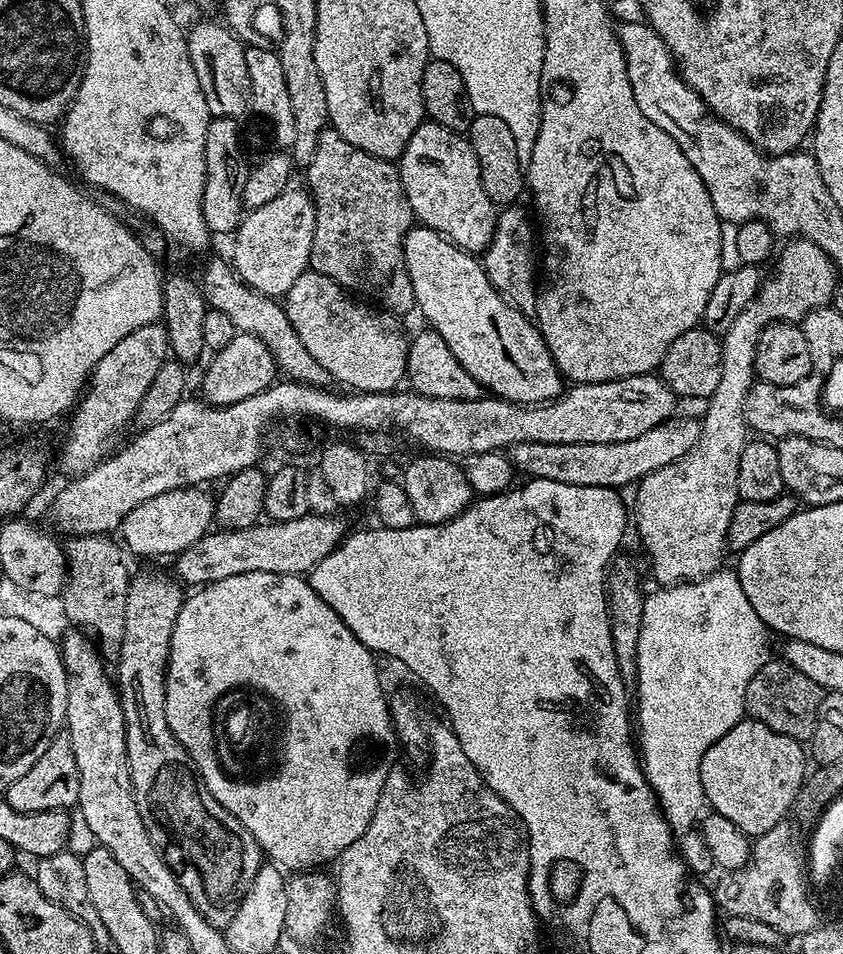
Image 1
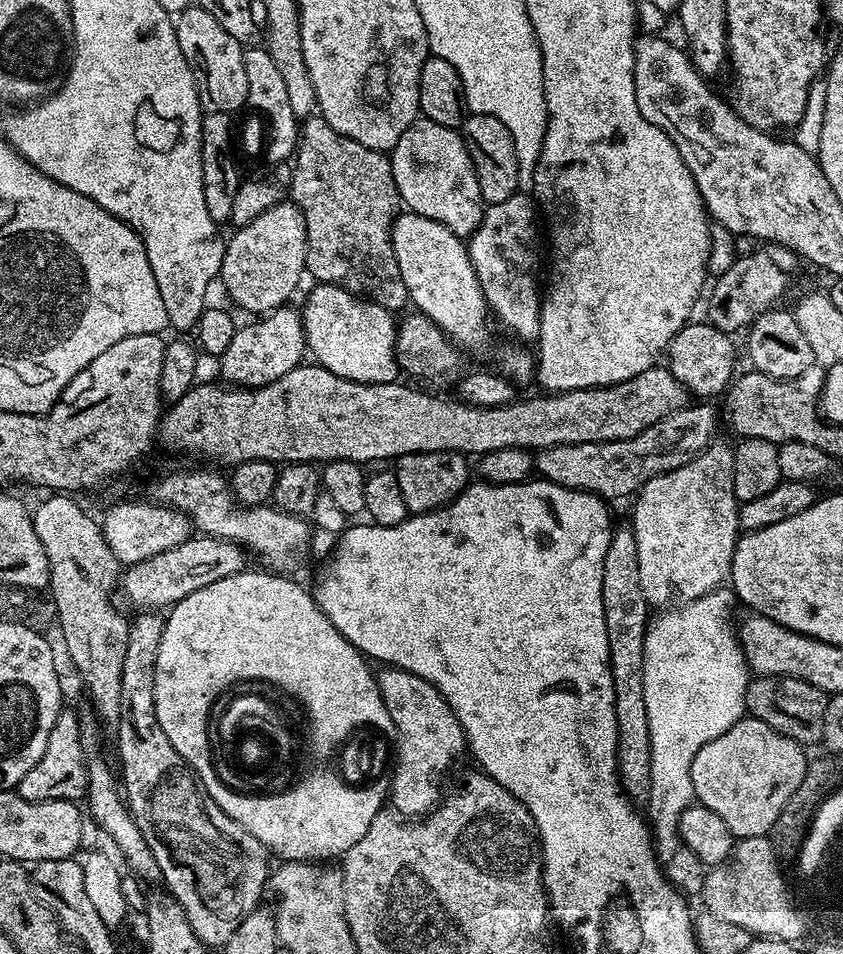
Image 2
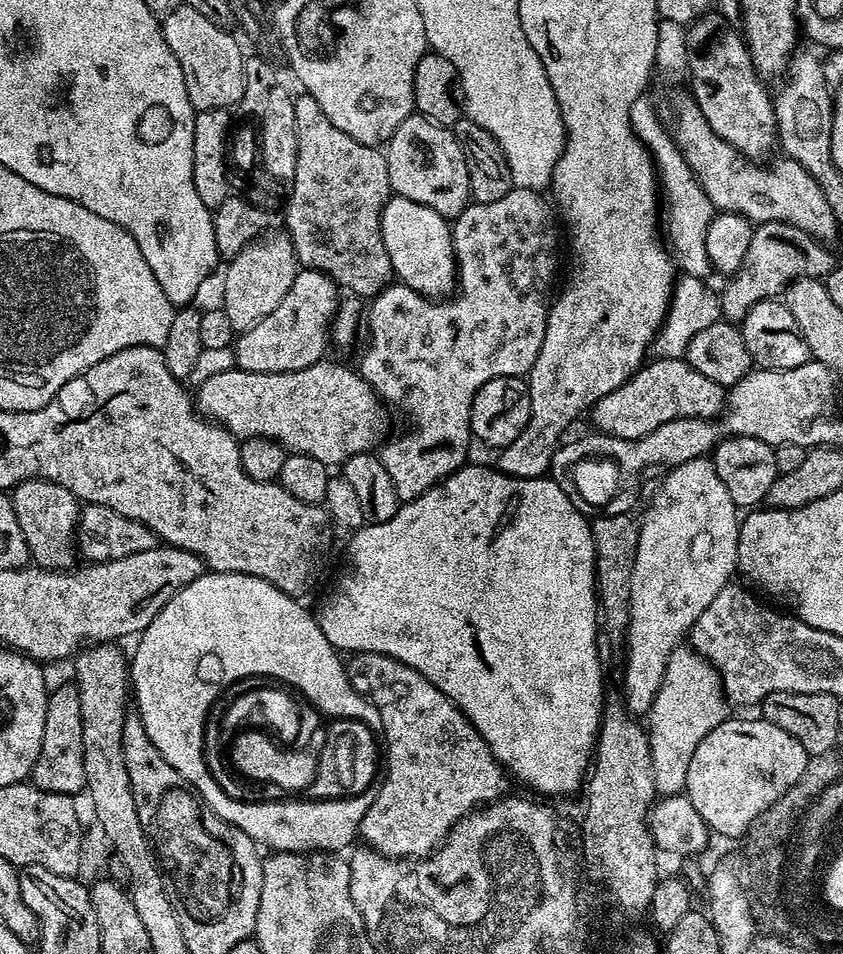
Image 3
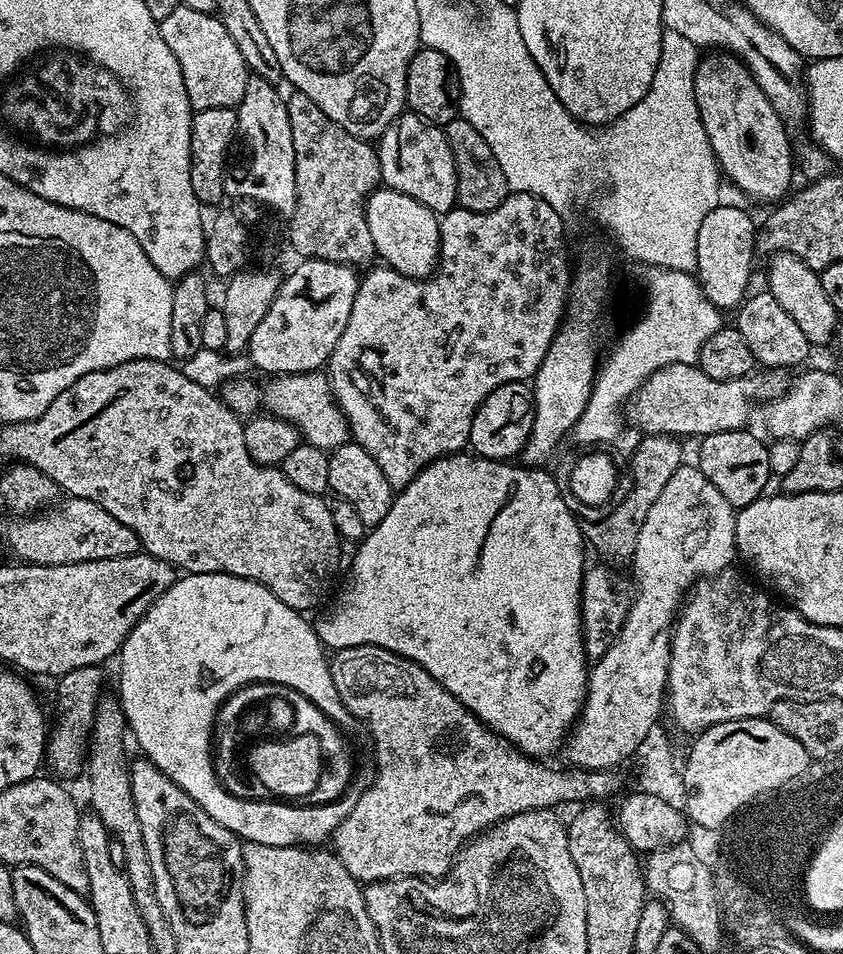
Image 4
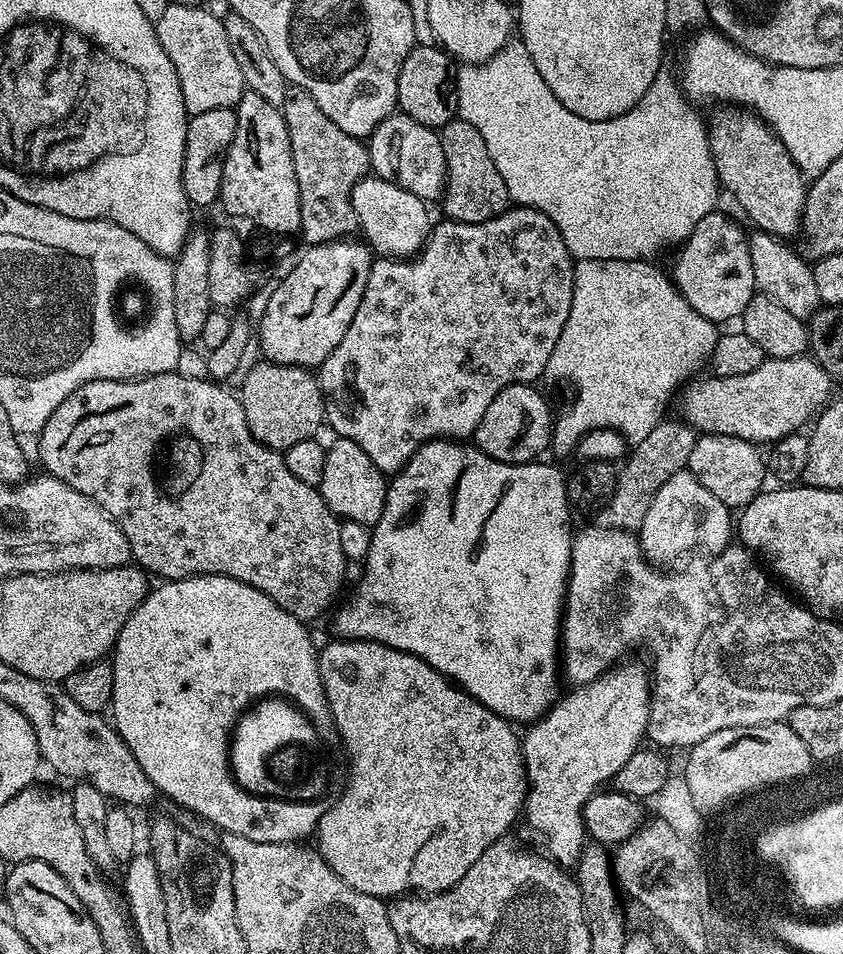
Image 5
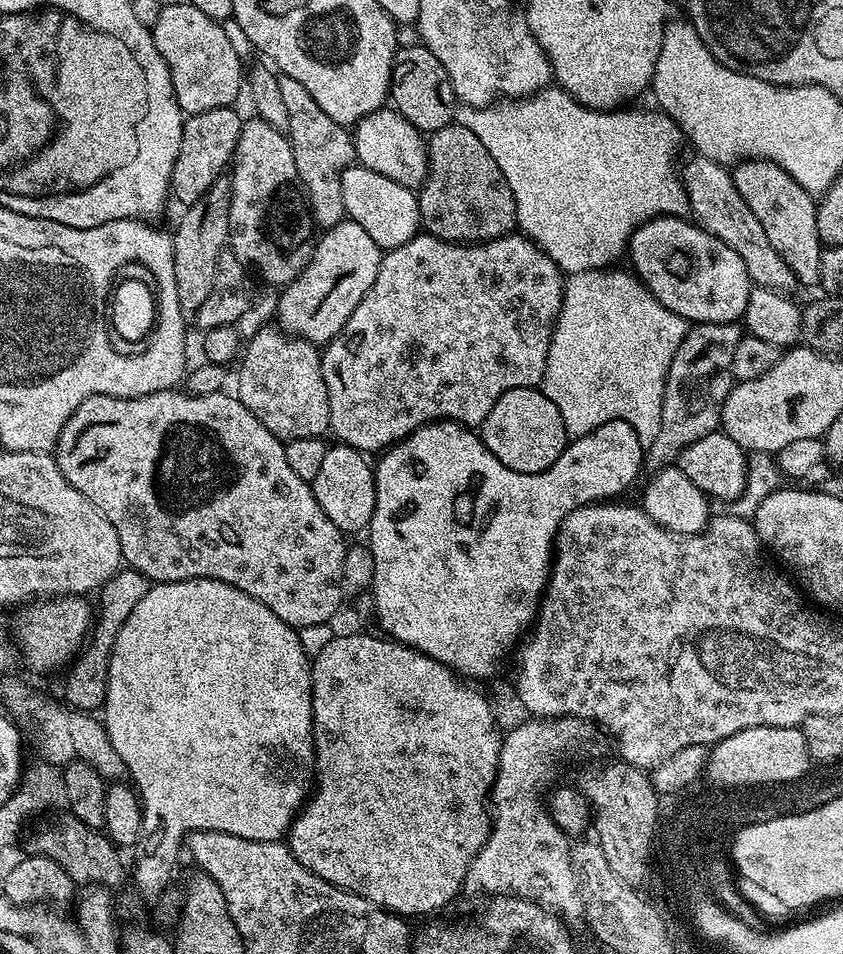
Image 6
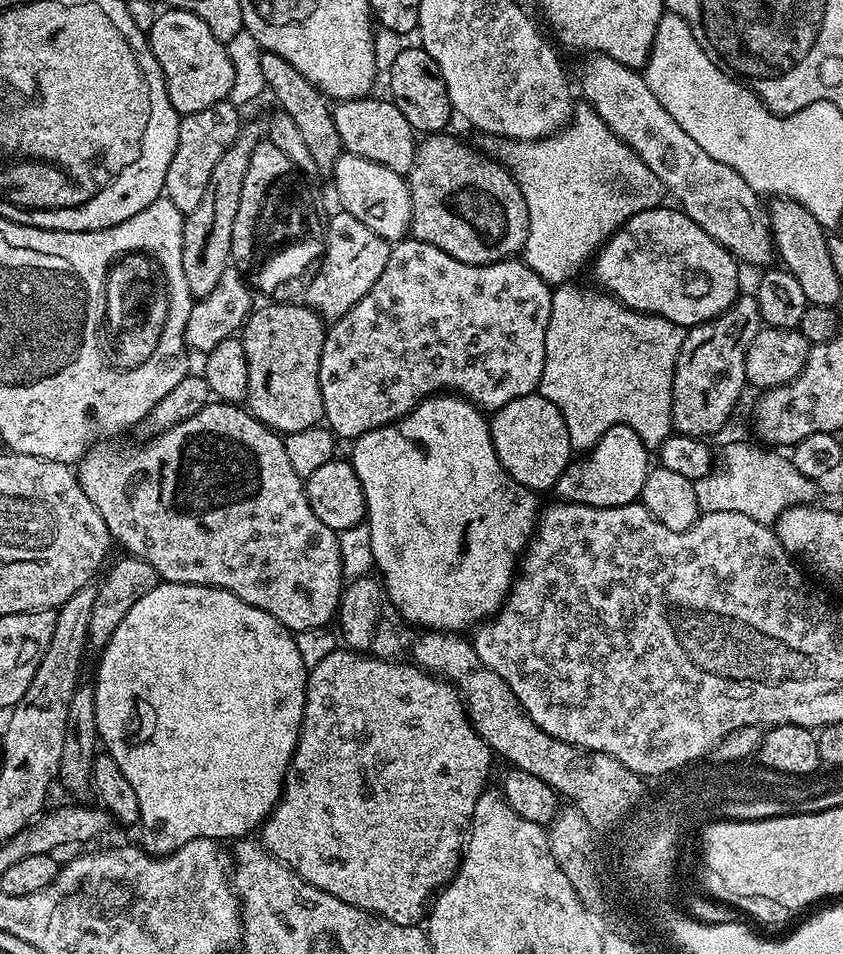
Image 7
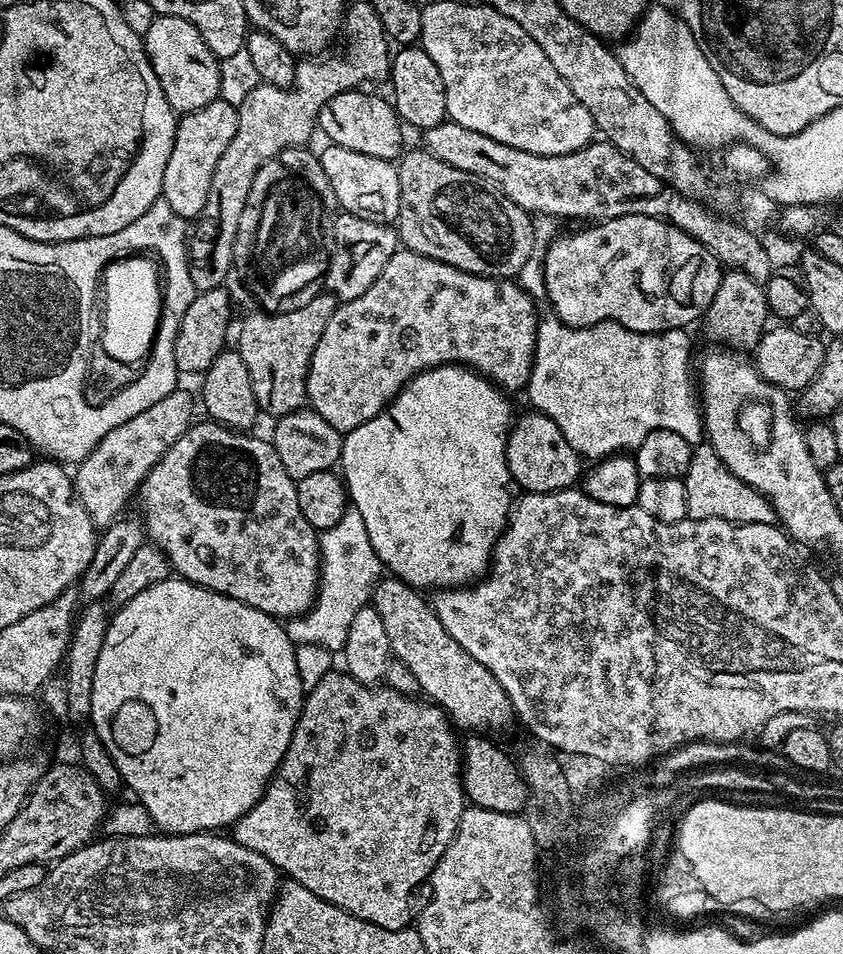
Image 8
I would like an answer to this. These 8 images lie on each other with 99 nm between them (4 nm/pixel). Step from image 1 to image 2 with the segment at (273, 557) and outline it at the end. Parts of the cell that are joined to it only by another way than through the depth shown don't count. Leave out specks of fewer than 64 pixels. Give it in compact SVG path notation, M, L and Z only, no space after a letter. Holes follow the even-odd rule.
M193 534L182 546L174 546L174 550L162 550L154 558L127 565L122 572L122 592L124 588L125 598L136 610L168 610L182 598L194 594L194 590L245 571L244 555L245 549L239 544L219 540L217 536Z

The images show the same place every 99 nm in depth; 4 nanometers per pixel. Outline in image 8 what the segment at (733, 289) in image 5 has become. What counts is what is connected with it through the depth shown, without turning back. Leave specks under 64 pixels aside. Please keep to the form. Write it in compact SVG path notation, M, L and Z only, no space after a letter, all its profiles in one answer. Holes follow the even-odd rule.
M623 215L622 218L605 220L583 228L586 229L576 234L557 235L544 250L542 256L545 297L552 304L553 315L559 317L564 324L570 325L571 328L585 328L602 321L616 321L626 326L628 330L634 330L635 333L660 333L668 329L687 329L688 324L694 323L699 317L701 319L707 313L714 300L714 294L721 285L724 268L710 249L702 246L697 239L691 238L680 227L666 220L650 218L648 215Z

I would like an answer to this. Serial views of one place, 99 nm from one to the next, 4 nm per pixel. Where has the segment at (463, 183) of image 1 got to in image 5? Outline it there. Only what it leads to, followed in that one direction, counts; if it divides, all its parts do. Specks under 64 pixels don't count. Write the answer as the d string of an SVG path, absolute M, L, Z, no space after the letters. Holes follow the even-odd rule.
M393 114L367 137L366 147L371 171L381 180L402 186L402 190L410 190L410 194L425 202L439 201L443 197L448 171L437 129L422 126L422 122L414 122L409 116Z

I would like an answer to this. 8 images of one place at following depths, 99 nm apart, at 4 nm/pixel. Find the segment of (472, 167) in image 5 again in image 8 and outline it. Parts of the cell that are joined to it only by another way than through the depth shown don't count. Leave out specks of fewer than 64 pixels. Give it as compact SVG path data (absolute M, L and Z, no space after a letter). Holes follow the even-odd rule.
M420 146L413 152L405 151L396 169L400 191L398 240L403 247L475 276L516 278L522 266L533 259L533 217L510 202L494 182L458 170L458 166L434 158Z

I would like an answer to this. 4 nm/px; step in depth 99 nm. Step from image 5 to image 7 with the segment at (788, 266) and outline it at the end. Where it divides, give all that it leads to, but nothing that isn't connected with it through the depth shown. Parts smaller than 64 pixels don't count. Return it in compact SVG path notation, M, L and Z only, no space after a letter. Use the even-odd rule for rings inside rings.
M592 54L588 58L580 72L580 88L588 99L585 100L587 107L593 108L598 118L602 118L602 122L610 126L615 136L626 142L630 150L639 154L642 162L646 162L646 166L650 166L650 170L660 179L667 195L673 196L683 212L714 242L720 243L741 265L753 264L756 268L761 267L760 269L768 266L763 264L774 260L772 230L768 227L762 204L760 208L761 197L753 188L746 186L742 174L738 174L738 170L730 170L730 166L718 162L718 158L710 158L710 154L706 154L706 150L702 150L702 146L698 146L698 142L694 142L694 138L690 138L690 134L686 134L686 130L682 130L682 126L678 126L678 122L674 122L674 118L666 114L666 106L662 106L662 102L654 98L654 90L650 90L650 86L637 69L628 68L622 62L603 54Z

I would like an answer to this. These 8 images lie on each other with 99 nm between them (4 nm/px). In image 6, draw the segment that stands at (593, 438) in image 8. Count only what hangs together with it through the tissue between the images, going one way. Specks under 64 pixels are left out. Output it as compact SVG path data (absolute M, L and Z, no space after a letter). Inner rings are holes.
M606 267L574 272L565 279L562 306L552 328L542 390L546 398L558 406L569 437L585 436L606 422L621 420L634 426L647 450L658 435L658 426L662 426L662 398L670 362L690 324L668 310L637 275L628 270L612 271L616 270Z

